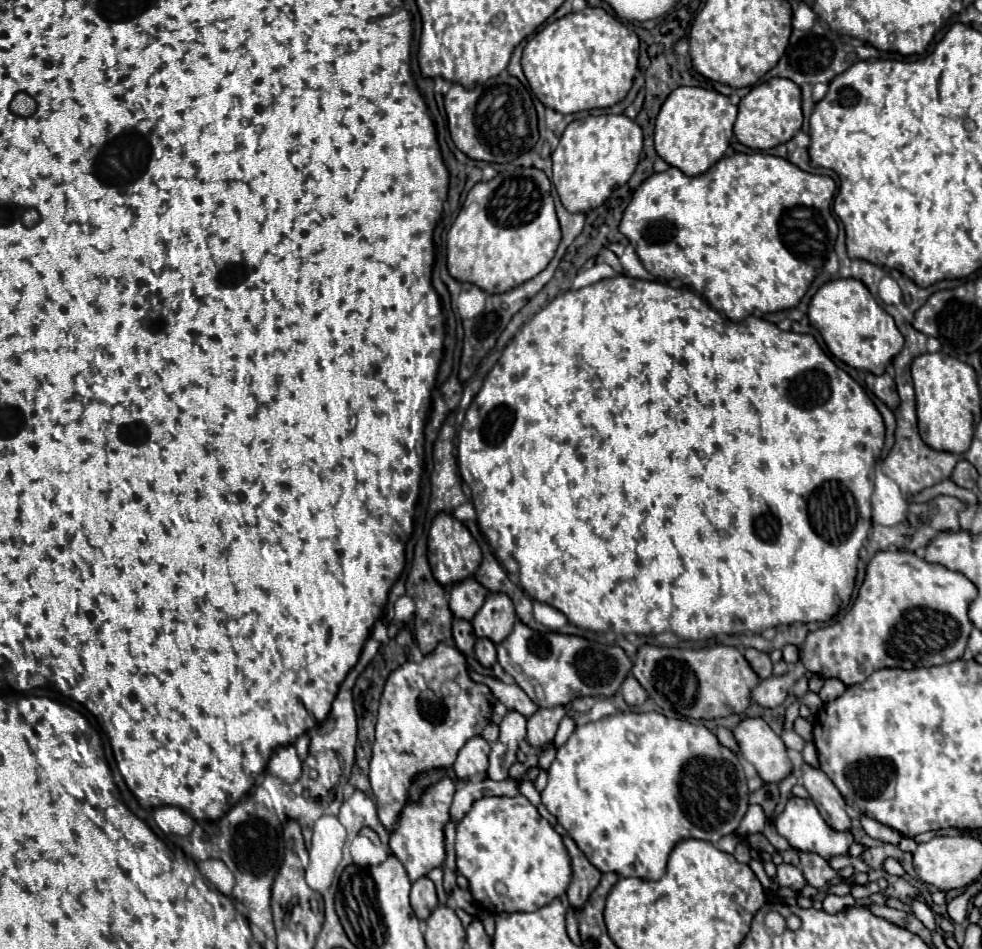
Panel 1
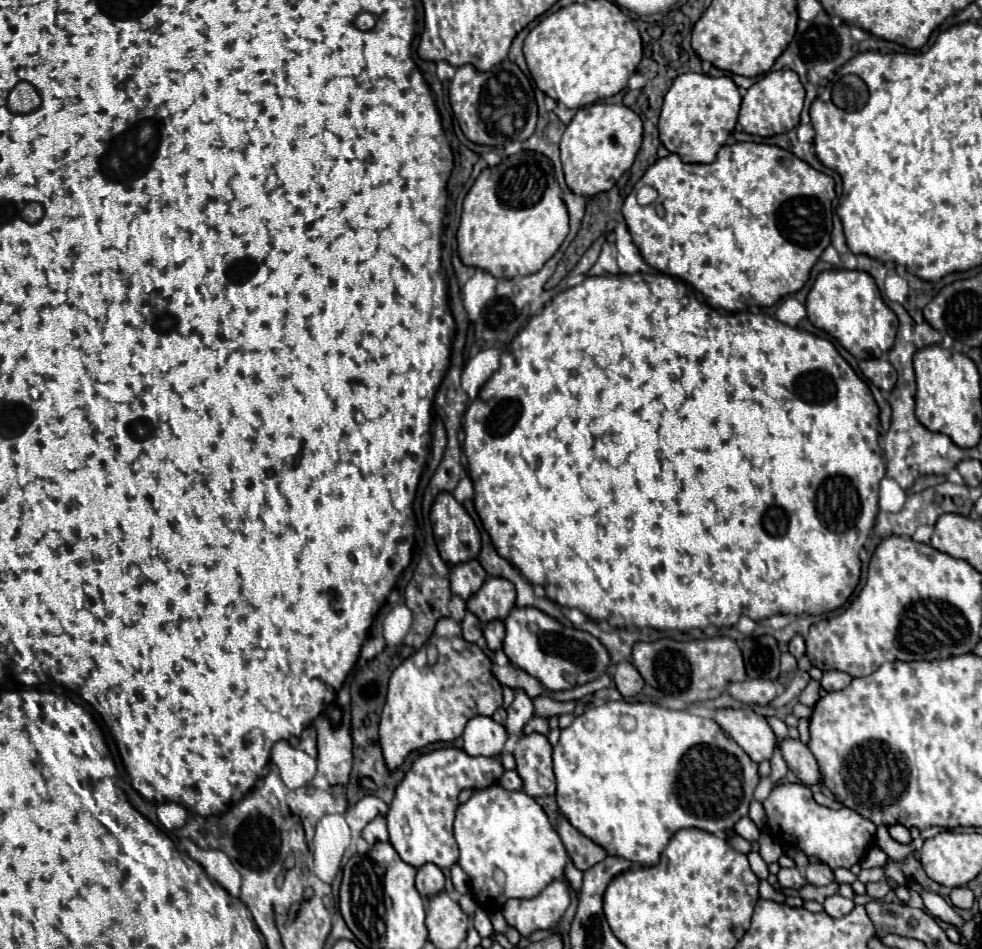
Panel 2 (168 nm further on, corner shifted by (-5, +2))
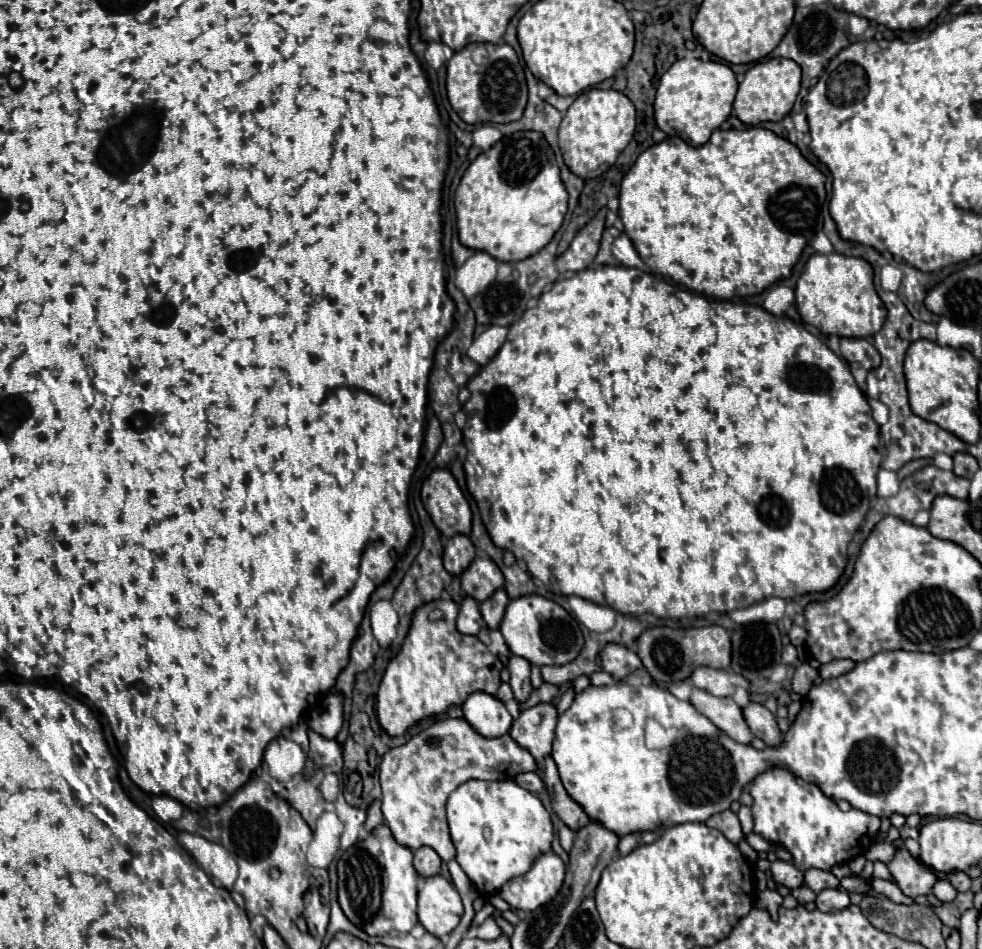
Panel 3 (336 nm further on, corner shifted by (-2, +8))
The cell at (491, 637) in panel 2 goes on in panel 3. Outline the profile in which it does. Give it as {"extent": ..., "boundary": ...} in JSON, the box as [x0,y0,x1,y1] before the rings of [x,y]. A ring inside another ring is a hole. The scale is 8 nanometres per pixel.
{"extent":[480,589,508,629],"boundary":[[[504,589],[500,591],[494,591],[492,597],[488,597],[484,603],[480,603],[480,613],[486,621],[486,625],[490,629],[498,629],[500,627],[500,621],[504,617],[504,611],[506,611],[506,605],[508,605],[508,595]]]}

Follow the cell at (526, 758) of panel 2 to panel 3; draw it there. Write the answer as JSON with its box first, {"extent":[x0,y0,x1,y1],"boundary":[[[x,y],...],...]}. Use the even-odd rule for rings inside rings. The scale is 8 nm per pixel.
{"extent":[510,703,558,767],"boundary":[[[538,703],[530,709],[524,709],[510,727],[512,739],[518,745],[526,747],[534,755],[540,767],[542,767],[542,759],[552,751],[556,721],[558,721],[556,705]]]}

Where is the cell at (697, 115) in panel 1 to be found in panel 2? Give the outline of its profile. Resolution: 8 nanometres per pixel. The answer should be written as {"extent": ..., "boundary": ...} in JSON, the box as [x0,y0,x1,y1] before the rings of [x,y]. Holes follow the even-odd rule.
{"extent":[659,73,741,163],"boundary":[[[699,73],[679,75],[665,95],[659,115],[659,139],[687,163],[711,163],[735,129],[741,95],[731,77],[709,77]]]}

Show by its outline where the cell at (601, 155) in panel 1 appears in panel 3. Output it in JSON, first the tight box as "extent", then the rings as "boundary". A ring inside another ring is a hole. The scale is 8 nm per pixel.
{"extent":[560,89,636,179],"boundary":[[[588,89],[574,99],[560,123],[560,149],[564,163],[582,179],[594,179],[606,173],[620,151],[628,145],[636,129],[636,111],[632,101],[616,89]]]}

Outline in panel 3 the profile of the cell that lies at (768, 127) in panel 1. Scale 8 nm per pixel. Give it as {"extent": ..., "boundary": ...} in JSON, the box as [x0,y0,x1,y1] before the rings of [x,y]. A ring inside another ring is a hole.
{"extent":[734,59,800,125],"boundary":[[[768,59],[760,61],[750,67],[744,75],[744,81],[738,87],[734,109],[742,123],[746,125],[760,125],[764,121],[780,121],[784,115],[790,113],[794,99],[800,91],[800,65],[792,63],[792,59]]]}

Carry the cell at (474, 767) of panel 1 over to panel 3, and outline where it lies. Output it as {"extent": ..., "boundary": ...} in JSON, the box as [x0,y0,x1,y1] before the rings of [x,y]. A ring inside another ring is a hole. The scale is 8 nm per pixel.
{"extent":[462,691,512,737],"boundary":[[[484,691],[472,693],[464,701],[462,709],[468,723],[484,737],[500,737],[508,733],[512,725],[512,717],[504,703],[498,697],[488,695]]]}

